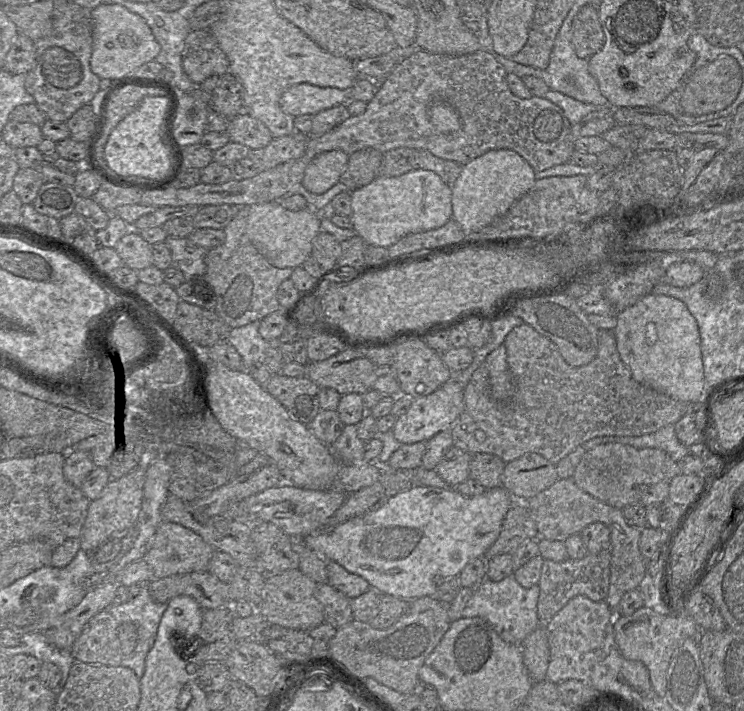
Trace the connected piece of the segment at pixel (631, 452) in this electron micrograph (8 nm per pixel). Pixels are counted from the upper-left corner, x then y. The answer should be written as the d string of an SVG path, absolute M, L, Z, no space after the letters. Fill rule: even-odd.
M607 443L587 451L574 470L572 479L591 496L613 507L623 509L639 503L649 485L670 481L681 474L678 462L658 448L635 448L630 445Z

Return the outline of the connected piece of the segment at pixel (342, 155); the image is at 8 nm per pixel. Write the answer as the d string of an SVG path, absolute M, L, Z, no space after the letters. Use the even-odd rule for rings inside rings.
M341 150L322 152L307 165L302 185L314 194L323 194L339 182L349 155Z

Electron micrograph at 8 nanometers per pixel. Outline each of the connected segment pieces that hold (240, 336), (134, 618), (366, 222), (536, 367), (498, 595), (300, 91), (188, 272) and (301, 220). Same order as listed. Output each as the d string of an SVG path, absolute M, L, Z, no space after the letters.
M260 321L233 328L229 331L227 341L240 354L244 370L248 370L256 362L261 362L263 354L273 346L259 334Z
M143 584L140 594L134 600L108 608L119 624L132 623L137 628L137 646L129 657L123 658L120 666L131 669L139 681L144 675L147 655L154 645L161 618L167 607L168 603L153 601L148 584Z
M417 168L400 176L377 176L369 184L350 192L352 229L367 245L390 247L410 233L436 229L452 219L452 189L431 170Z
M523 323L520 326L511 330L505 338L504 346L507 351L507 364L512 375L514 386L513 394L509 399L498 400L492 395L492 390L489 382L488 365L483 363L472 375L471 380L464 388L463 402L464 408L458 416L454 424L449 429L453 439L453 446L470 454L489 453L500 457L505 463L515 460L525 453L533 452L538 453L547 459L549 462L556 465L562 458L575 450L579 445L584 442L600 436L642 436L645 434L653 433L658 429L677 423L688 411L689 404L671 398L664 393L660 393L655 389L645 386L637 382L629 370L629 368L621 360L617 350L616 339L613 331L600 330L598 335L598 352L596 357L587 365L581 367L573 367L567 364L562 357L557 346L548 338L539 334L533 327Z
M514 575L494 582L486 578L475 588L471 599L462 611L462 617L480 617L487 621L507 643L521 645L524 639L540 626L537 616L539 587L522 587Z
M299 83L288 87L279 99L283 112L291 116L315 115L339 104L347 104L349 90Z
M167 237L165 244L171 252L171 266L183 273L185 281L204 281L205 256L209 249L194 244L189 238Z
M280 201L254 204L249 207L246 233L250 242L277 268L295 268L311 256L314 237L322 231L321 214L310 207L291 211L284 208Z

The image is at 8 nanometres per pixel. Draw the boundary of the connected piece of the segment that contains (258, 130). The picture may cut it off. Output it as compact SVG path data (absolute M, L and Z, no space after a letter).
M244 110L230 119L226 133L230 141L243 144L251 150L263 148L273 139L266 125Z

